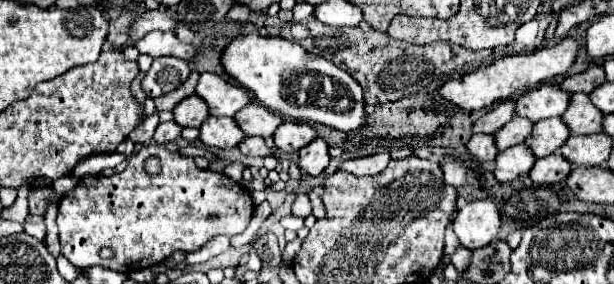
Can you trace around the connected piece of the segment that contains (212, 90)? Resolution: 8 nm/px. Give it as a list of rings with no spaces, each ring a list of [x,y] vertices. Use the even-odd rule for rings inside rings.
[[[201,73],[195,93],[203,97],[203,101],[209,107],[209,113],[215,117],[233,117],[239,109],[243,109],[249,103],[245,89],[227,83],[215,73]]]

